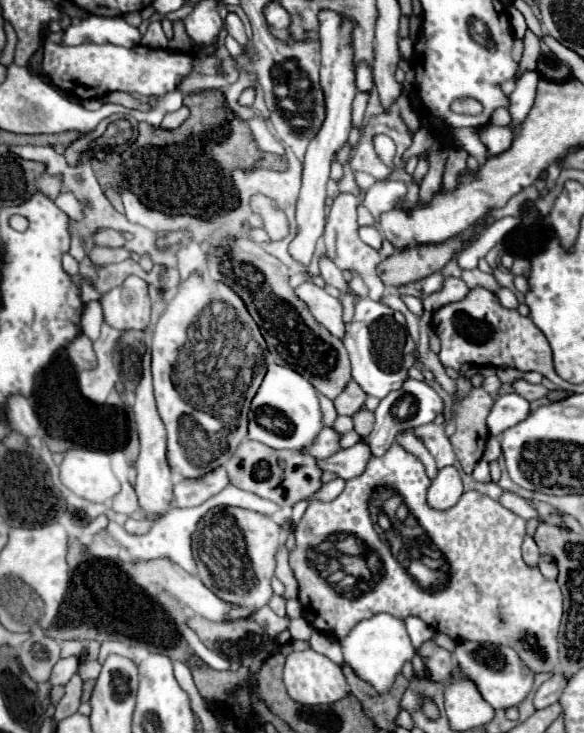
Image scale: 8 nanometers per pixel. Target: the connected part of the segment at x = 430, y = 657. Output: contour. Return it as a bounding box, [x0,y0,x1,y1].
[419,641,453,683]

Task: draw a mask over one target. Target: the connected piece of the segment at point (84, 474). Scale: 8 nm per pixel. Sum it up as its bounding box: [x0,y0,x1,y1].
[59,447,119,501]

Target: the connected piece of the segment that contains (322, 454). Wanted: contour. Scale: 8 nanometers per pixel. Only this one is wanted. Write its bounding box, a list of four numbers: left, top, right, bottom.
[303,429,339,459]

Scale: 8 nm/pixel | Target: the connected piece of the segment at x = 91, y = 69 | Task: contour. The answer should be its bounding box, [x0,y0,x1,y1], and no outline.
[43,41,195,99]

